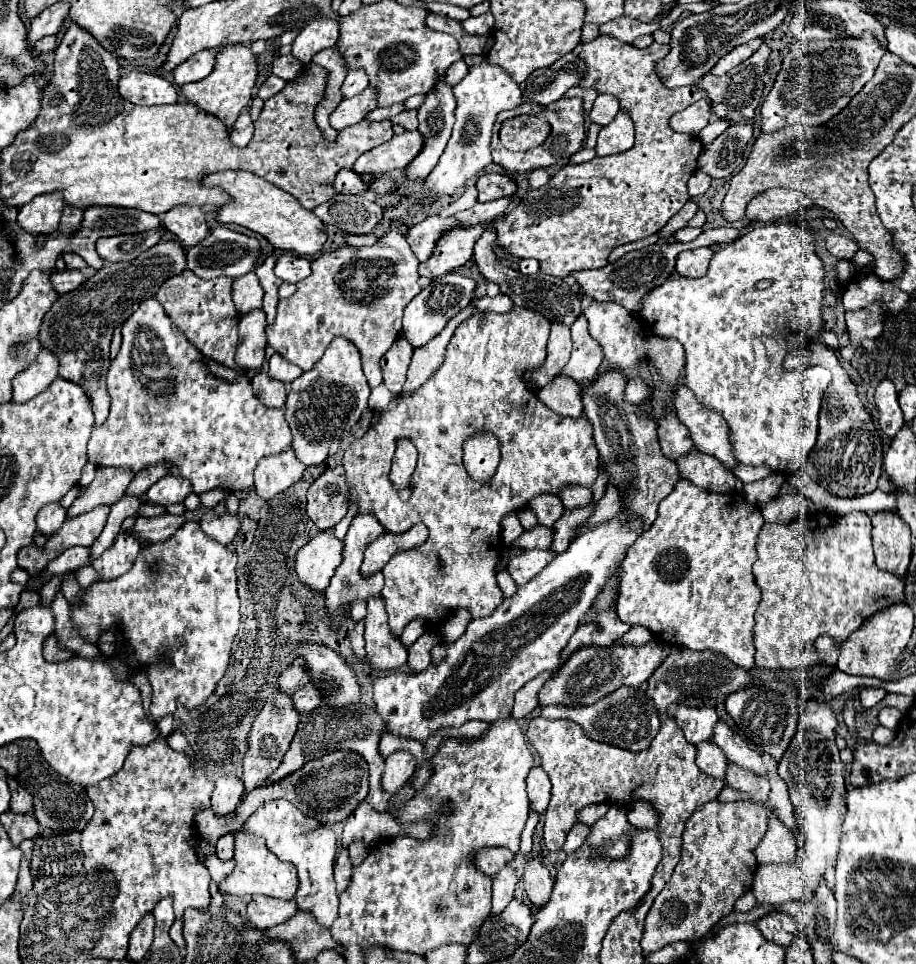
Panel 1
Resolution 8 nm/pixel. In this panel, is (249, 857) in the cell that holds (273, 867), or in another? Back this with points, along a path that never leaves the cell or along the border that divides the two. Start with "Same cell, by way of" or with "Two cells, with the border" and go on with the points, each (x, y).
Same cell, by way of (260, 864)

